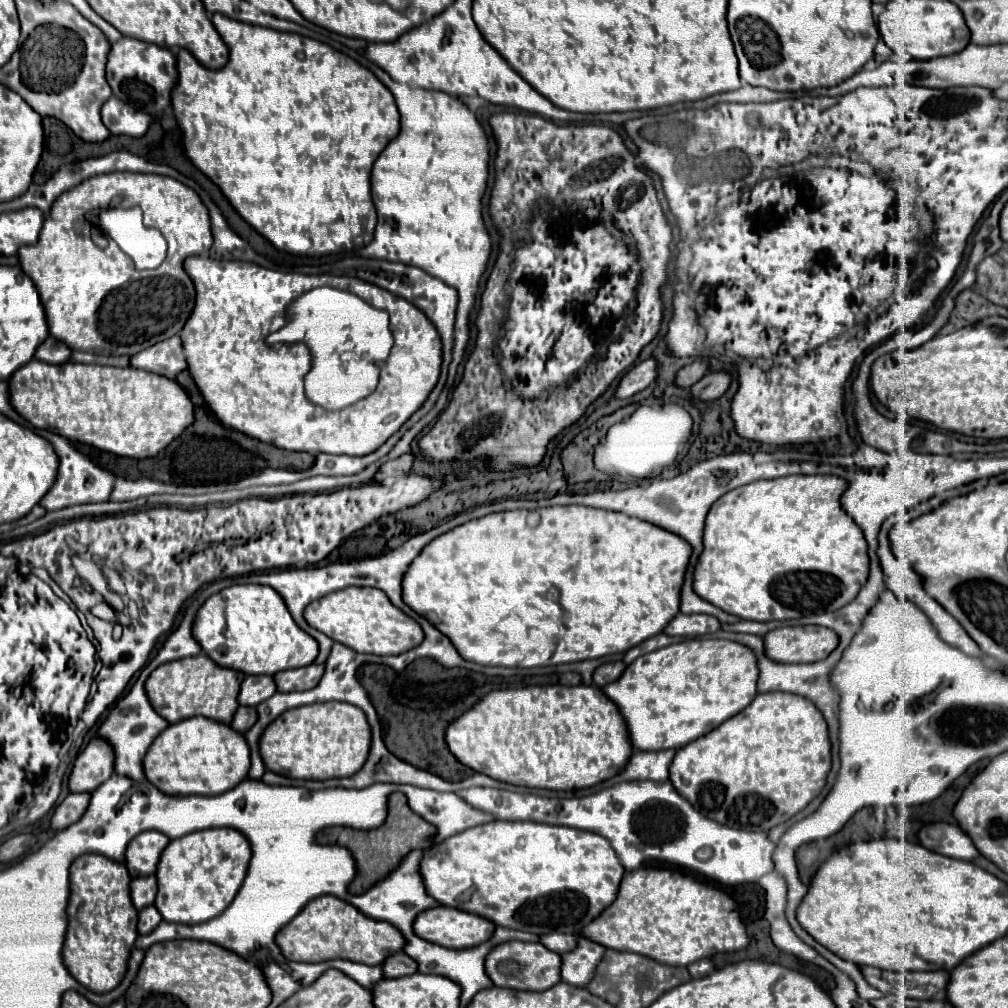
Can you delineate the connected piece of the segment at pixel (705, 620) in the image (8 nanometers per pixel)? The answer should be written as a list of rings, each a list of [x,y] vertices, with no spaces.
[[[678,614],[666,628],[664,634],[668,636],[704,636],[720,630],[720,622],[714,616],[704,616],[704,614],[692,614],[684,616]]]

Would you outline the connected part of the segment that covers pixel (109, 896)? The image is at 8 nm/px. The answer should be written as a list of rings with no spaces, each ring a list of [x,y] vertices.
[[[82,854],[70,866],[70,904],[68,904],[68,932],[62,948],[68,972],[88,990],[104,994],[114,990],[128,970],[128,956],[138,938],[138,910],[130,900],[130,874],[122,862],[110,860],[102,854]]]

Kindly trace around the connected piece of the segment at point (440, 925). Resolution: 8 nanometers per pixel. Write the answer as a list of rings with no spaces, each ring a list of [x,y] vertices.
[[[436,906],[418,914],[414,930],[420,938],[446,948],[472,948],[488,940],[496,924],[472,912]]]

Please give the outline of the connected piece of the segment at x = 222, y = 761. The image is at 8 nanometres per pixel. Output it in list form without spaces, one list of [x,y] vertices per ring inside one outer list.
[[[194,716],[170,724],[148,748],[144,756],[146,778],[162,792],[174,796],[198,794],[216,796],[248,778],[250,748],[244,734],[236,732],[230,724],[212,718]]]

